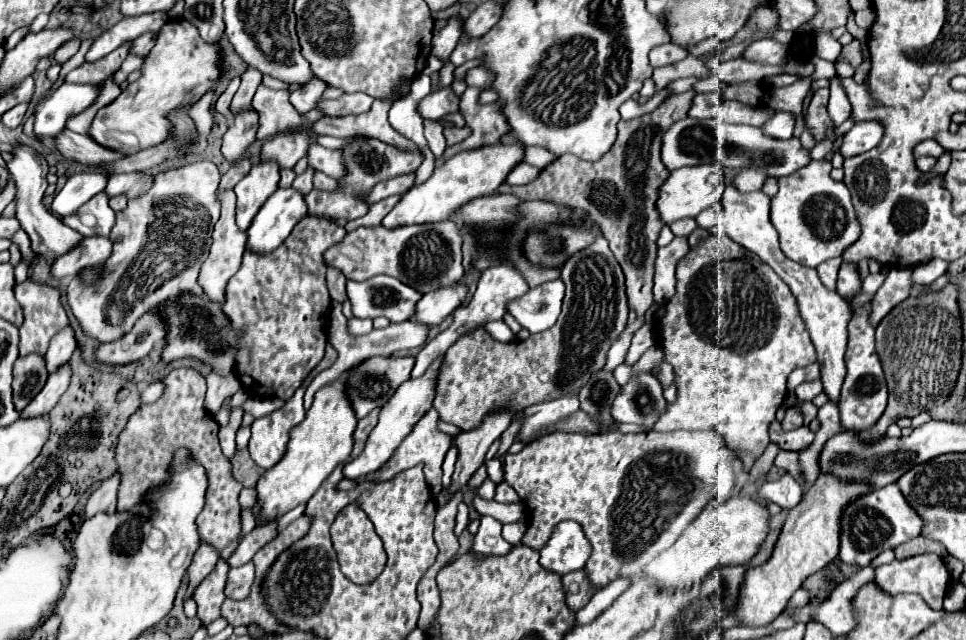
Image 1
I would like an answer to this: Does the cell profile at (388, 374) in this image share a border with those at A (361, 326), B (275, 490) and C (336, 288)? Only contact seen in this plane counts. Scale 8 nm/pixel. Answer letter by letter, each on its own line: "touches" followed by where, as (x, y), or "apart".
A: apart
B: touches (348, 398)
C: apart

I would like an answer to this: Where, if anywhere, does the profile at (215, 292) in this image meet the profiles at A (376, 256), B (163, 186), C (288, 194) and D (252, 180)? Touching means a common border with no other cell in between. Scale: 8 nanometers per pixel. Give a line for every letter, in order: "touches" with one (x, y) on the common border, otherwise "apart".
A: apart
B: touches (211, 237)
C: touches (246, 240)
D: touches (234, 212)

